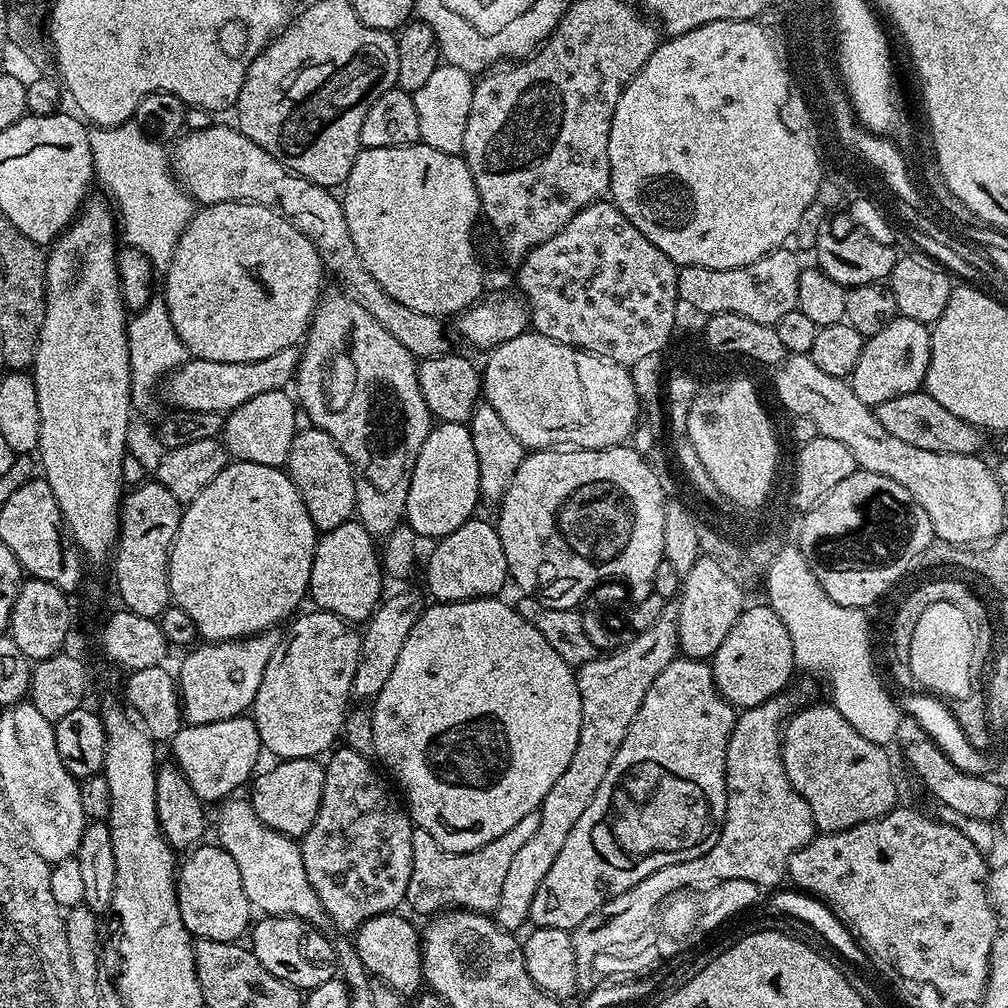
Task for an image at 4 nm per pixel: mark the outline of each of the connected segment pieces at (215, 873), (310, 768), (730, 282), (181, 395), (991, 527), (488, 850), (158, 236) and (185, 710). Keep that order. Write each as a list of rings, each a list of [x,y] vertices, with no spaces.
[[[216,842],[208,843],[193,847],[185,855],[189,856],[179,861],[178,879],[175,881],[178,910],[186,930],[193,937],[214,942],[236,942],[250,928],[250,905],[246,890],[242,890],[242,874],[238,874],[238,865],[225,848]]]
[[[294,758],[280,760],[273,768],[262,772],[250,784],[250,803],[254,814],[258,814],[260,821],[270,830],[283,836],[302,838],[310,830],[322,802],[324,764],[316,758]]]
[[[785,246],[758,258],[758,262],[750,262],[750,266],[738,266],[734,270],[684,266],[676,274],[678,297],[683,303],[685,300],[694,311],[704,312],[708,316],[729,312],[775,326],[782,314],[790,314],[790,310],[797,308],[798,278],[802,267],[799,258],[791,247]]]
[[[293,346],[286,350],[278,350],[278,354],[270,354],[270,358],[262,358],[258,362],[206,362],[189,358],[178,368],[172,369],[162,381],[164,400],[173,404],[173,409],[181,412],[233,412],[242,402],[250,402],[257,394],[266,394],[270,390],[284,390],[293,383],[296,368],[300,364],[301,349]]]
[[[789,355],[775,372],[776,396],[788,414],[811,418],[819,435],[843,442],[850,454],[854,454],[857,469],[882,474],[898,482],[898,486],[906,486],[906,490],[910,490],[910,498],[914,498],[914,502],[918,502],[918,506],[926,510],[926,518],[930,518],[935,539],[965,546],[984,546],[1005,531],[1006,514],[1002,510],[1005,485],[1001,484],[990,464],[988,468],[987,462],[980,460],[979,455],[963,456],[934,450],[918,450],[918,446],[909,446],[907,442],[894,438],[894,434],[890,434],[882,426],[882,422],[878,422],[875,411],[869,405],[863,404],[858,394],[854,394],[847,379],[825,374],[819,366],[814,366],[814,362],[807,355]]]
[[[539,811],[525,814],[520,821],[502,838],[486,842],[478,850],[469,852],[448,852],[426,830],[413,827],[412,845],[414,846],[414,866],[410,866],[410,886],[404,895],[407,907],[421,912],[424,918],[445,910],[467,910],[481,914],[495,913],[498,894],[502,894],[502,881],[510,867],[510,861],[518,849],[538,830]]]
[[[135,122],[119,124],[117,128],[92,126],[88,128],[88,137],[92,170],[98,184],[114,201],[123,243],[142,250],[142,254],[152,260],[153,268],[167,269],[178,246],[178,238],[194,215],[192,197],[170,171],[169,149],[145,134]]]
[[[269,630],[243,640],[217,640],[193,647],[178,671],[183,719],[190,724],[205,724],[245,715],[258,694],[258,686],[262,686],[262,674],[266,674],[266,662],[274,654],[277,639],[277,633]]]

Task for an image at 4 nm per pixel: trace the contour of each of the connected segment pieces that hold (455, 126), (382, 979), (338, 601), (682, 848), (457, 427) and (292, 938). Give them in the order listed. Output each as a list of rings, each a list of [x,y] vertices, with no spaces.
[[[441,62],[430,74],[430,79],[418,91],[412,93],[414,110],[418,110],[420,139],[434,150],[442,150],[451,156],[459,156],[464,150],[464,139],[472,109],[473,73],[453,64]]]
[[[399,911],[378,914],[367,920],[354,933],[354,943],[362,966],[366,966],[368,975],[378,978],[379,983],[390,986],[399,996],[412,998],[421,991],[424,984],[424,954],[422,936],[406,917]]]
[[[355,519],[346,521],[342,526],[334,526],[334,530],[323,533],[316,541],[314,562],[310,566],[310,582],[308,583],[308,596],[313,600],[315,607],[321,612],[329,612],[338,618],[349,622],[367,622],[371,620],[372,613],[380,607],[385,577],[382,575],[382,560],[378,555],[378,544],[365,528]]]
[[[687,658],[669,662],[666,670],[654,678],[654,686],[646,690],[646,698],[642,698],[642,706],[634,722],[630,722],[630,730],[626,730],[626,738],[622,738],[602,786],[590,798],[582,818],[574,822],[574,830],[570,830],[562,850],[558,850],[554,866],[534,890],[528,919],[535,927],[571,932],[607,900],[638,886],[642,878],[650,878],[650,874],[666,866],[702,858],[714,850],[726,818],[726,746],[737,715],[737,709],[717,692],[711,663]]]
[[[437,423],[432,432],[422,442],[422,450],[414,462],[414,470],[410,478],[410,490],[406,494],[406,510],[404,520],[408,527],[415,530],[417,537],[432,536],[439,538],[458,530],[466,521],[473,519],[476,503],[482,497],[478,486],[478,454],[474,454],[474,442],[470,438],[467,424]]]
[[[264,916],[257,924],[255,921],[251,929],[250,947],[258,962],[262,962],[274,978],[301,990],[311,990],[322,986],[322,982],[330,982],[338,972],[333,941],[328,941],[320,931],[297,916]]]

